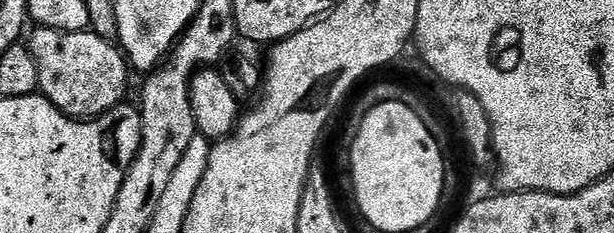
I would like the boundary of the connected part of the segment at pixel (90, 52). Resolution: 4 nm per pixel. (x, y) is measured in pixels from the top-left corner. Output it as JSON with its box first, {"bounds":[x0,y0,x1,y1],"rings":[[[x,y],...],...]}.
{"bounds":[28,28,128,119],"rings":[[[35,28],[28,37],[28,48],[35,59],[41,96],[50,100],[61,113],[75,119],[98,117],[123,104],[128,62],[113,40],[93,31],[65,33]]]}

